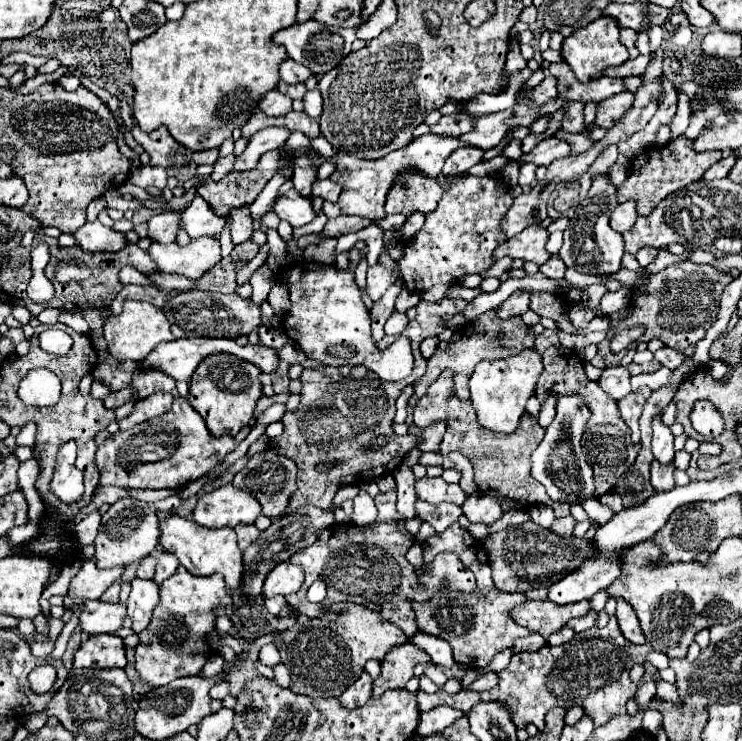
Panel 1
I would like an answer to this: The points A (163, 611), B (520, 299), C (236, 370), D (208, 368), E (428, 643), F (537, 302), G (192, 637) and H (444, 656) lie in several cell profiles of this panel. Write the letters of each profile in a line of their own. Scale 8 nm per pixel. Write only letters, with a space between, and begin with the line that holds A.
A G
B
C D
E H
F

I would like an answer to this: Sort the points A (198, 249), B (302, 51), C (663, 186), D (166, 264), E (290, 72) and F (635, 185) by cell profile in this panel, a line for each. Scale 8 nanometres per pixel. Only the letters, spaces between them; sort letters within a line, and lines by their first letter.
A D
B
C F
E

